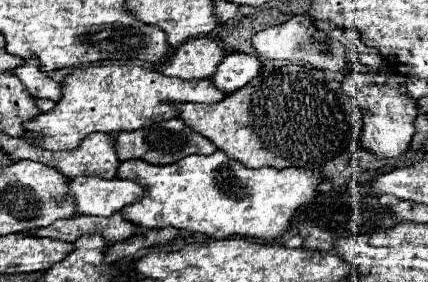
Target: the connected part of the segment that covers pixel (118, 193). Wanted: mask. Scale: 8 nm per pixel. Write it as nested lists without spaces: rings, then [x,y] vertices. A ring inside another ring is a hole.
[[[74,177],[68,181],[68,191],[76,203],[78,215],[108,217],[120,211],[124,205],[138,201],[144,189],[126,179],[102,179],[102,177]]]

